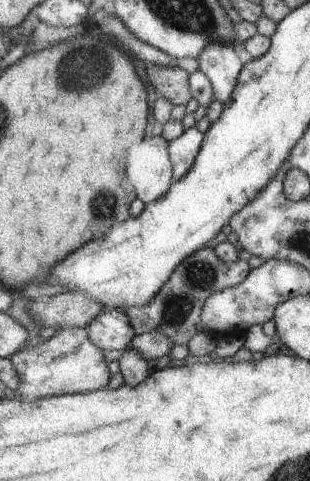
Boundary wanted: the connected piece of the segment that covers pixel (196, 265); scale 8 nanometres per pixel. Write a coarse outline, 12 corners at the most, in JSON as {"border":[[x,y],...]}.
{"border":[[203,247],[149,304],[125,314],[137,335],[187,346],[204,302],[244,283],[246,261]]}

